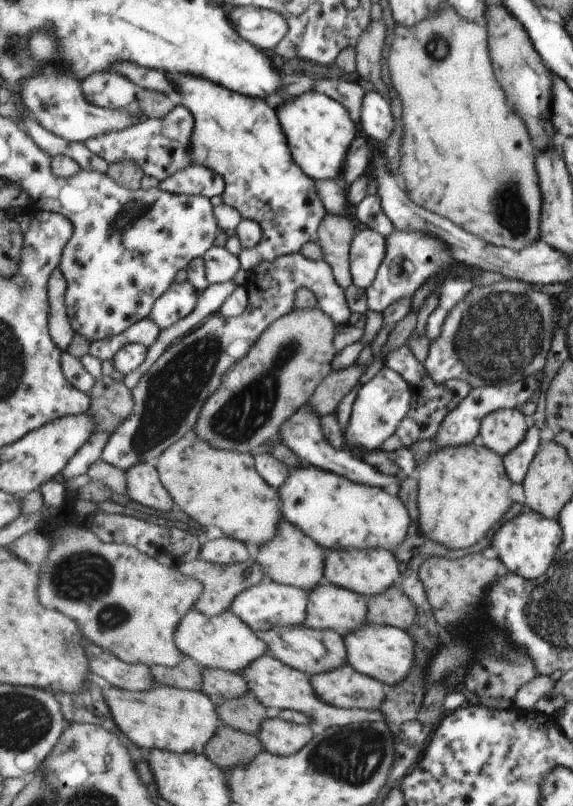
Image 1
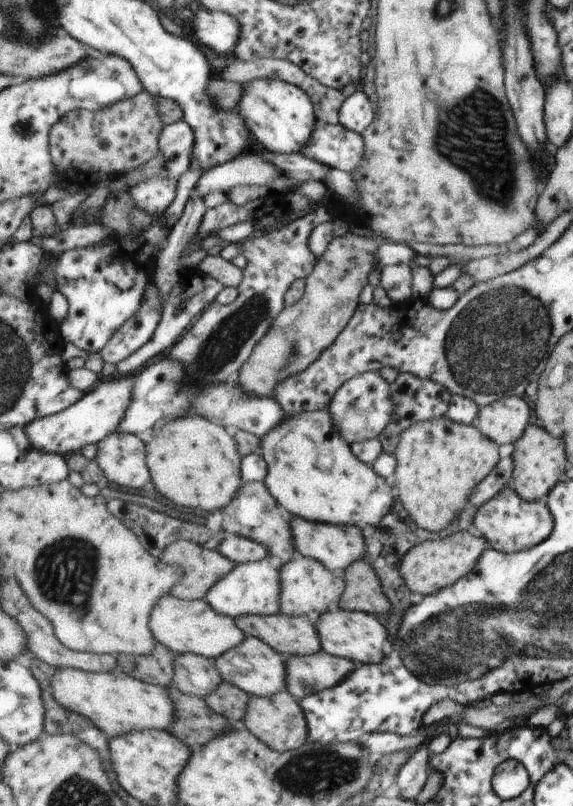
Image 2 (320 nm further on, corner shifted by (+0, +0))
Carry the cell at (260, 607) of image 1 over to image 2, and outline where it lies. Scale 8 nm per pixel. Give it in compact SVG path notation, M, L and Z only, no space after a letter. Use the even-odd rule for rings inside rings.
M267 558L254 563L238 563L226 577L218 580L206 594L206 600L219 614L233 618L245 615L274 615L280 612L282 578L278 565Z

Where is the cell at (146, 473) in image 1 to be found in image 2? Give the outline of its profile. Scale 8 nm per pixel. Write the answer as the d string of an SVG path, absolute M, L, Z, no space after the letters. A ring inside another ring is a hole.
M115 431L97 446L96 462L109 481L125 488L147 489L151 486L147 447L139 436Z

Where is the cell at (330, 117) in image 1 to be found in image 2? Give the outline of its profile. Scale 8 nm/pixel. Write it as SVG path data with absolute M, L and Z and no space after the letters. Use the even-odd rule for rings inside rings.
M262 78L244 83L244 93L236 109L261 146L274 153L301 152L318 121L308 92L281 79Z

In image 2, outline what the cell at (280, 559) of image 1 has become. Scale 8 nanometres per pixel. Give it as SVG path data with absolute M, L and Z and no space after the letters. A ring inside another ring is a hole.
M265 482L244 483L237 496L223 510L223 528L227 534L241 535L268 546L271 560L283 566L296 556L288 513L278 504Z

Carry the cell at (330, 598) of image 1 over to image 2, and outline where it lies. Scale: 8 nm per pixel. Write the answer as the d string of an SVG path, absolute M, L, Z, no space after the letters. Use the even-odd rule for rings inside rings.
M299 553L278 568L282 578L280 612L286 615L308 615L316 618L337 606L347 588L346 579L341 573L335 573L319 560Z

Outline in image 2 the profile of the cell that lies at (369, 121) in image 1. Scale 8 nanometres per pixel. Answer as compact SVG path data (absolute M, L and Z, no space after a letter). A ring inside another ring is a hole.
M355 91L339 109L339 120L345 128L362 133L375 118L375 104L362 91Z

